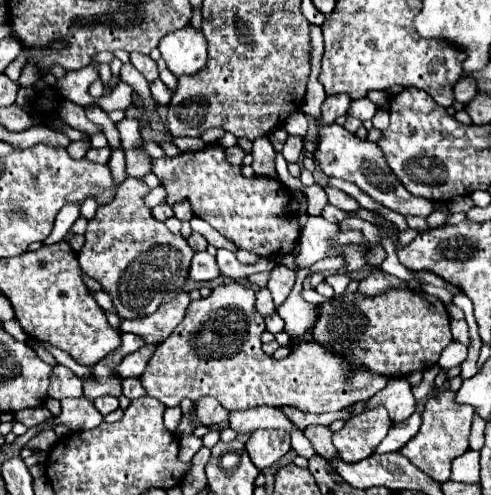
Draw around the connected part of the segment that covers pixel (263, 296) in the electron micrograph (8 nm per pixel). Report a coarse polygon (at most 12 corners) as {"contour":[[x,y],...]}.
{"contour":[[266,288],[256,294],[256,310],[270,316],[276,308]]}

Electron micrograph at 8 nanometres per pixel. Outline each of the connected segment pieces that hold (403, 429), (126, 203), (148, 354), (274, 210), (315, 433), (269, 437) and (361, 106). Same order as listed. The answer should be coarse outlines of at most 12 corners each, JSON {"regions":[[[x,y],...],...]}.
{"regions":[[[420,414],[392,424],[374,454],[398,452],[420,428]],[[126,178],[78,252],[120,318],[156,312],[194,254]],[[146,344],[118,364],[122,378],[138,378],[156,346]],[[220,144],[152,160],[236,248],[280,260],[300,242],[290,190],[242,176]],[[308,426],[306,438],[326,460],[338,456],[328,426]],[[254,430],[246,442],[264,470],[290,450],[284,430]],[[368,98],[354,100],[348,116],[370,120],[376,112],[376,104]]]}

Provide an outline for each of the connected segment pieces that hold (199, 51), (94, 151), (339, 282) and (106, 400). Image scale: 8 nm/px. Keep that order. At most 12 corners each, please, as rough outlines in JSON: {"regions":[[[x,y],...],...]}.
{"regions":[[[194,28],[160,40],[170,72],[198,74],[206,66],[206,40]],[[90,148],[86,158],[96,164],[108,162],[108,148]],[[330,274],[326,282],[336,294],[342,294],[350,284],[348,274]],[[112,396],[96,398],[94,406],[100,414],[114,412],[118,398]]]}

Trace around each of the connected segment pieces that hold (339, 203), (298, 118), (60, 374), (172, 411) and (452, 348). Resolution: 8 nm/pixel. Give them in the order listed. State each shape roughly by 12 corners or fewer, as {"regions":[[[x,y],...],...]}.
{"regions":[[[324,184],[328,202],[344,210],[356,214],[360,210],[352,196],[330,188]],[[296,110],[284,128],[288,134],[306,136],[306,114]],[[54,366],[48,396],[80,398],[82,380]],[[180,406],[166,408],[164,426],[176,434],[182,410]],[[450,342],[438,366],[450,370],[466,360],[466,346]]]}

